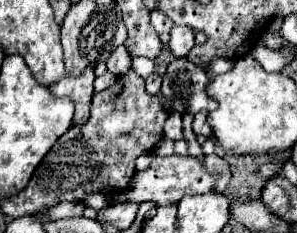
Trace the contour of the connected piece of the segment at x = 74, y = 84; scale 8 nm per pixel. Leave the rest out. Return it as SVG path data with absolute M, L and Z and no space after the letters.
M85 68L83 74L73 76L73 74L65 74L59 82L51 84L49 90L55 96L69 96L75 102L75 116L73 116L73 124L81 126L87 122L89 118L89 104L93 98L93 68Z

